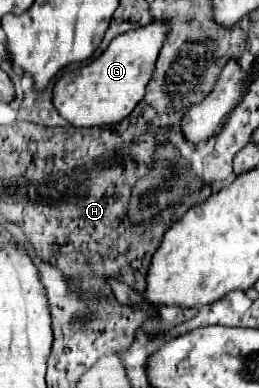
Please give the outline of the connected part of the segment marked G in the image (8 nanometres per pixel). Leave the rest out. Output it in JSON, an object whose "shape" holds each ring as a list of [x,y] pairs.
{"shape":[[[161,18],[113,38],[97,60],[75,70],[75,80],[71,80],[71,84],[63,78],[55,84],[53,102],[59,114],[71,126],[103,126],[127,118],[145,96],[145,88],[153,78],[155,62],[169,30],[169,18]]]}

